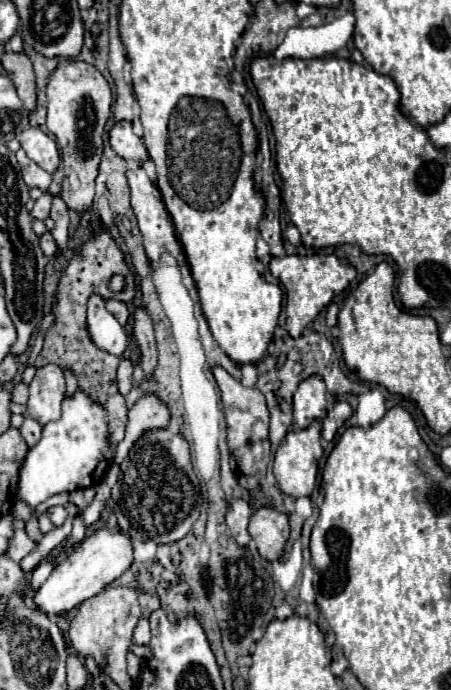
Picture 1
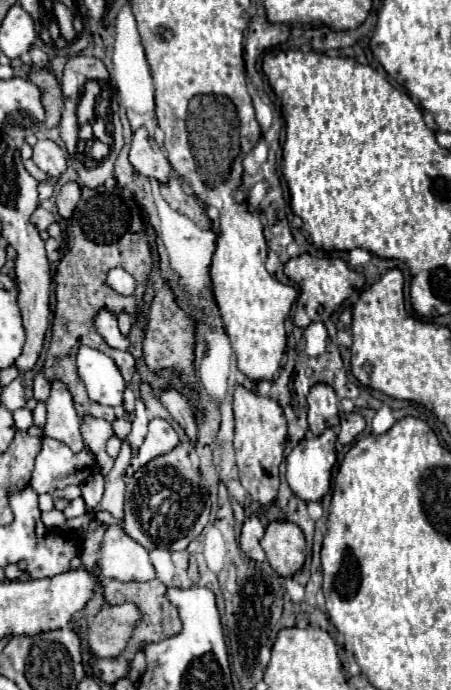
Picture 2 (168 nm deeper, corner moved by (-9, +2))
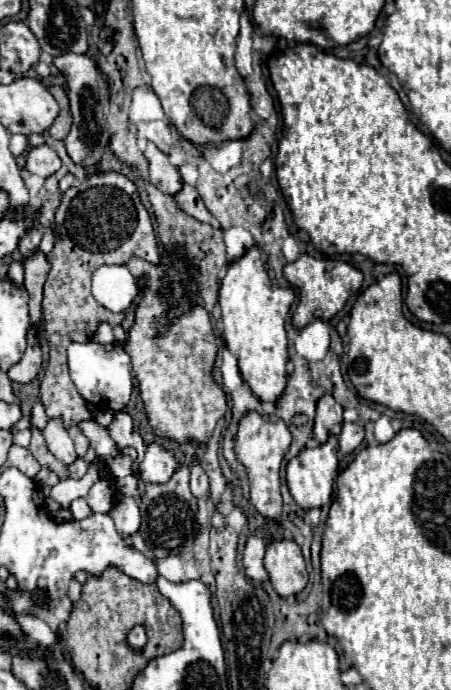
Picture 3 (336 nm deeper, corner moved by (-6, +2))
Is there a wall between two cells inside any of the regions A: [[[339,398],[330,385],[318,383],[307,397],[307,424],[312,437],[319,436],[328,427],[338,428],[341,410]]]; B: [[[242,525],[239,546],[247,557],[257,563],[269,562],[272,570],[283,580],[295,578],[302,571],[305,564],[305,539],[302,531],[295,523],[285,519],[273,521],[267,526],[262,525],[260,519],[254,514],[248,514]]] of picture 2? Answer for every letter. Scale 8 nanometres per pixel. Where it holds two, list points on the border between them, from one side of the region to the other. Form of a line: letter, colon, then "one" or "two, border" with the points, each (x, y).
A: one
B: two, border (265, 526), (260, 546), (267, 561)

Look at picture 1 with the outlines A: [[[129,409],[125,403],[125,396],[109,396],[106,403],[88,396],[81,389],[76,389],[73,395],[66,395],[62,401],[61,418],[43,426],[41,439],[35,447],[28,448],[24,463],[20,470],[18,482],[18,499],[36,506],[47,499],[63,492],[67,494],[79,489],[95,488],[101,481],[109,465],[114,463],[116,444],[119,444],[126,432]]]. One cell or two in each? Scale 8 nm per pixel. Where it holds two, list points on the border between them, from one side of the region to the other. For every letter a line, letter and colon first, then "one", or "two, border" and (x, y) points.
A: two, border (105, 403), (110, 415), (108, 422), (109, 439), (115, 444)

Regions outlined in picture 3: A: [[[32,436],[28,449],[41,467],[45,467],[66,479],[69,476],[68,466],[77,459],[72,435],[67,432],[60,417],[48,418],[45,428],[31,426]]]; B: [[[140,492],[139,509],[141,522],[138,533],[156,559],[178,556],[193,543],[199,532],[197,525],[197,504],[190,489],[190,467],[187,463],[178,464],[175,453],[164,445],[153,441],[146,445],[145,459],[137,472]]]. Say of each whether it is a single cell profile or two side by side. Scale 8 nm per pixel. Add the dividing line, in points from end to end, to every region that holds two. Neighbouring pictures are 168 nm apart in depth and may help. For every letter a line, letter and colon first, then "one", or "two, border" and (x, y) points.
A: two, border (42, 430), (42, 437), (50, 452), (67, 466)
B: two, border (178, 464), (164, 482), (138, 480)

